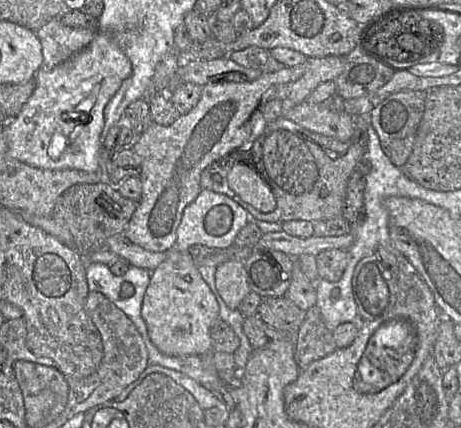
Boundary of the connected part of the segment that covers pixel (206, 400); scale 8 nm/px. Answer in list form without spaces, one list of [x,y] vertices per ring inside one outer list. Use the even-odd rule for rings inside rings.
[[[148,365],[146,369],[141,373],[141,375],[130,384],[118,397],[115,398],[115,402],[124,401],[129,394],[141,384],[141,382],[152,373],[160,373],[164,374],[170,378],[172,378],[177,384],[184,387],[189,393],[193,395],[193,397],[198,402],[199,406],[202,410],[206,411],[213,407],[223,408],[223,403],[218,400],[210,391],[208,391],[201,384],[196,382],[194,379],[188,377],[184,373],[175,371],[170,368],[166,368],[160,365]]]

